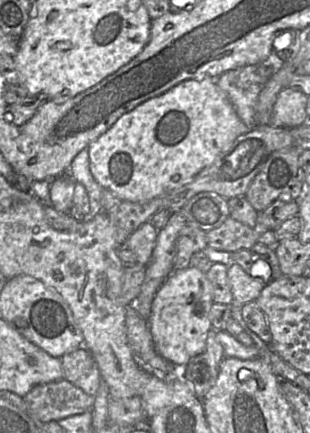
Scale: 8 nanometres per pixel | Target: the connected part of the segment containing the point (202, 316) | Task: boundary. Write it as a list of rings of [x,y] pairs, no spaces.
[[[195,267],[173,270],[158,289],[147,321],[156,352],[174,366],[184,367],[193,357],[202,354],[207,334],[212,329],[210,310],[213,303],[212,285],[205,270]]]

